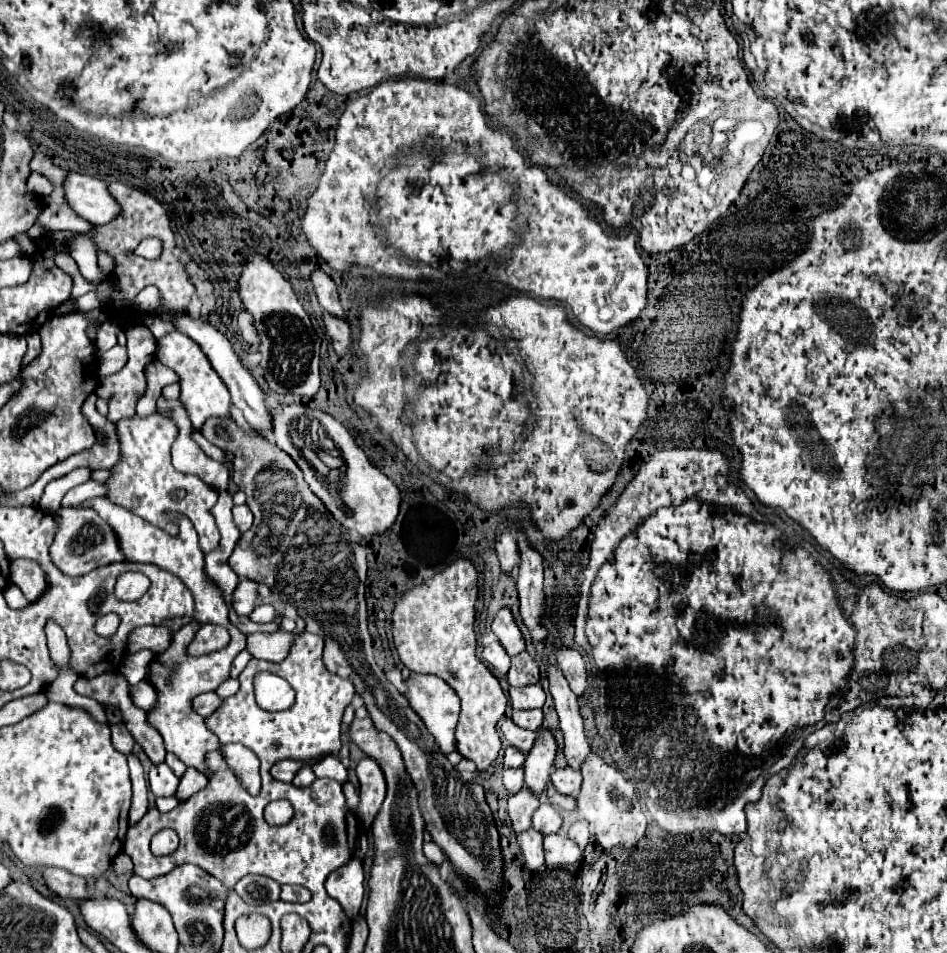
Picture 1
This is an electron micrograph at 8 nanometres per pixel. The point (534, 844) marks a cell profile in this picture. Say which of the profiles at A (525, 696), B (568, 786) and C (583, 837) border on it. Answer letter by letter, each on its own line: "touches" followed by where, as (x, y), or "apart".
A: apart
B: apart
C: apart

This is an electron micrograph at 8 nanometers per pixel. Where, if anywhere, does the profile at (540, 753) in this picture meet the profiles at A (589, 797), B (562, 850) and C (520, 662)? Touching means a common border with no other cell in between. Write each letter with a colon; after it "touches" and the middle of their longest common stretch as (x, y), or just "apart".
A: apart
B: apart
C: apart

